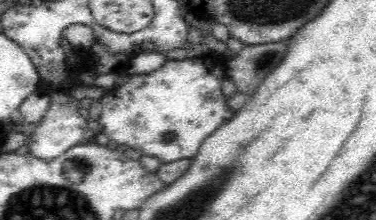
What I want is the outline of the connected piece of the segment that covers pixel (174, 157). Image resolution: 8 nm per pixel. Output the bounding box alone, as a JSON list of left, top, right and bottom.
[100,57,235,164]

